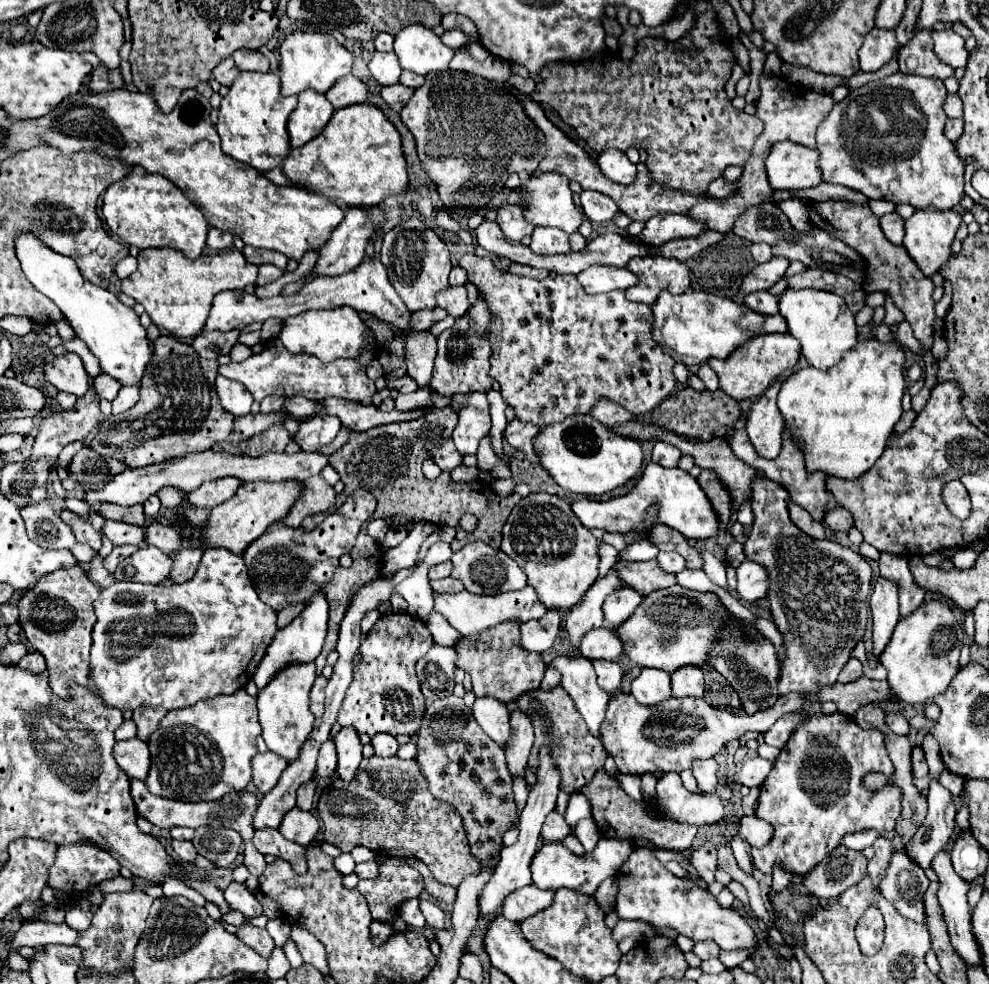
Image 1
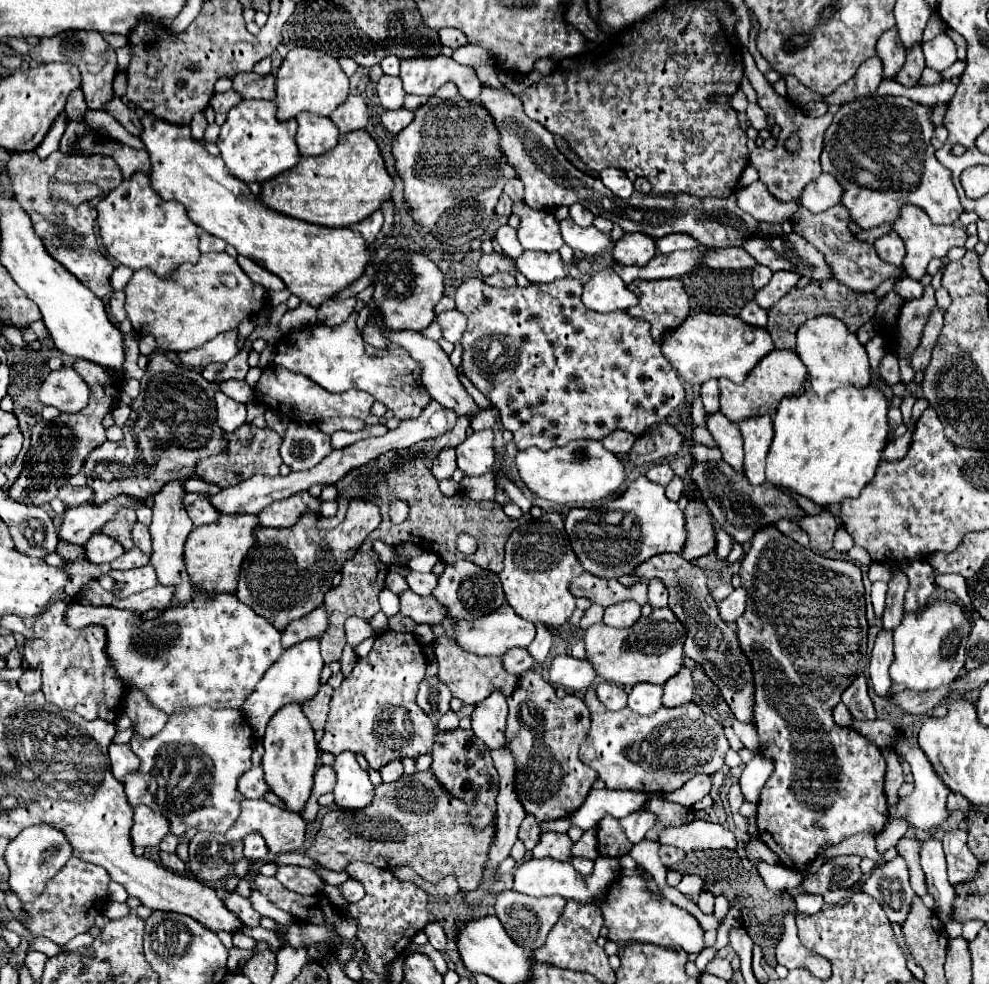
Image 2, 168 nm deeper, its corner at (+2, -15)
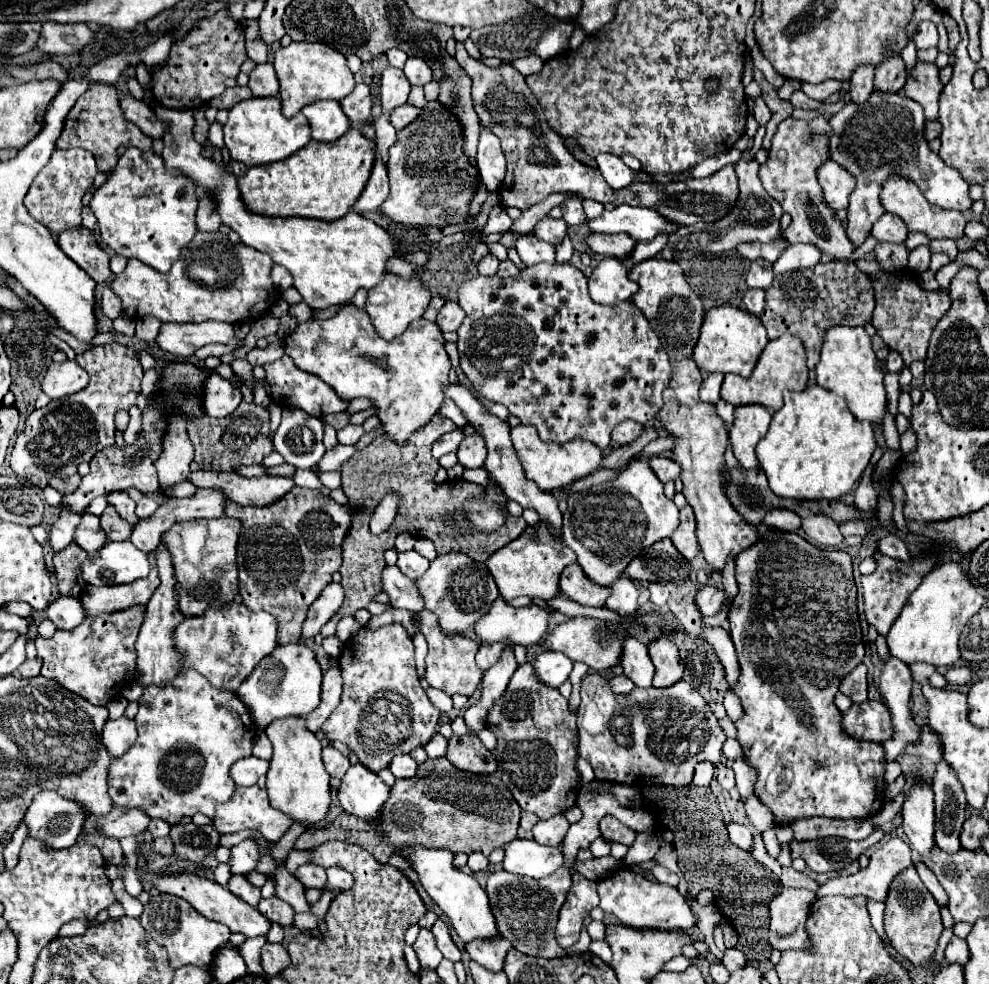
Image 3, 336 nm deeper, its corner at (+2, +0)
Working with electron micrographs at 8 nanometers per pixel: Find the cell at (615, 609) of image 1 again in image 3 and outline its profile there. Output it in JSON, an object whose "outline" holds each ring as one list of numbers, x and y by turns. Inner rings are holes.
{"outline":[[619,576,611,586,611,596,607,598,607,608,615,610,617,614,633,614,637,610,639,590,627,576]]}

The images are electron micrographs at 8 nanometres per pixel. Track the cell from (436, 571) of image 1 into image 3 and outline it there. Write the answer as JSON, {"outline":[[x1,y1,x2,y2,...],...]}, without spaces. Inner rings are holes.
{"outline":[[409,550,409,552,399,554,397,566,405,576,409,576,411,580,417,580,419,576,423,576,427,572,429,560,423,560,423,556,419,556,415,550]]}

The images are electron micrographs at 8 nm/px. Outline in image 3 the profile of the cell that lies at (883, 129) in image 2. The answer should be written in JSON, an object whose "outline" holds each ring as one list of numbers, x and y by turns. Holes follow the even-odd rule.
{"outline":[[873,92,863,108,849,102,829,122,833,128,829,140,831,158,857,178,857,188,849,196,845,228,855,248,865,242,871,226,885,214,885,208,879,202,879,192,883,180,893,174,913,180,923,196,935,206,959,212,971,210,973,200,969,198,969,184,959,176,959,172,955,172,955,168,947,168,947,164,943,164,943,160,931,152,923,140,925,116,917,102,903,94]]}

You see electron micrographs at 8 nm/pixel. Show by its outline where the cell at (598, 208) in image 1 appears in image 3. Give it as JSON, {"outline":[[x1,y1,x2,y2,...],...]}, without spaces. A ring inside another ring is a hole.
{"outline":[[567,200,567,204,563,204,561,210,563,210,563,220,569,226,577,226,577,224,581,224,585,220,581,200]]}

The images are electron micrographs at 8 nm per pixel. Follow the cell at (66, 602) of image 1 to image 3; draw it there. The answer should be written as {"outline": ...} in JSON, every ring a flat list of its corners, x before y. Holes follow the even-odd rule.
{"outline":[[135,606,91,620,85,618,73,630,57,630,51,640,37,636,37,656,43,660,41,674,79,694,91,704,109,704,129,682,135,680,135,640,143,622,143,614,145,606]]}

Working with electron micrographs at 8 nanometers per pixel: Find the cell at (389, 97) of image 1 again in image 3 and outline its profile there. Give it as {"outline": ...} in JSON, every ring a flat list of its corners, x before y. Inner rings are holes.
{"outline":[[409,104,399,106,399,108,395,108,395,112,391,112,391,124,393,124,397,130,403,130,403,128,409,126,411,122,415,122,419,114,421,114,421,110,415,108,415,106,409,106]]}

